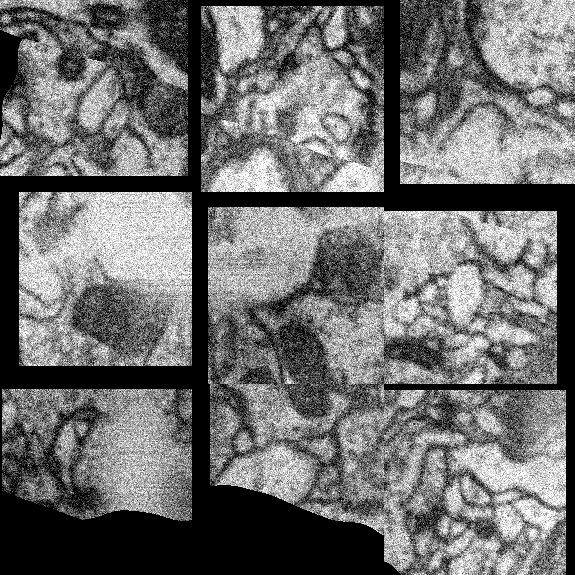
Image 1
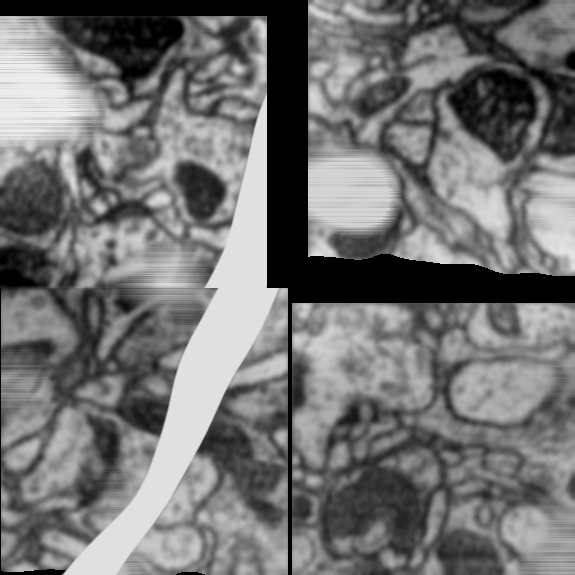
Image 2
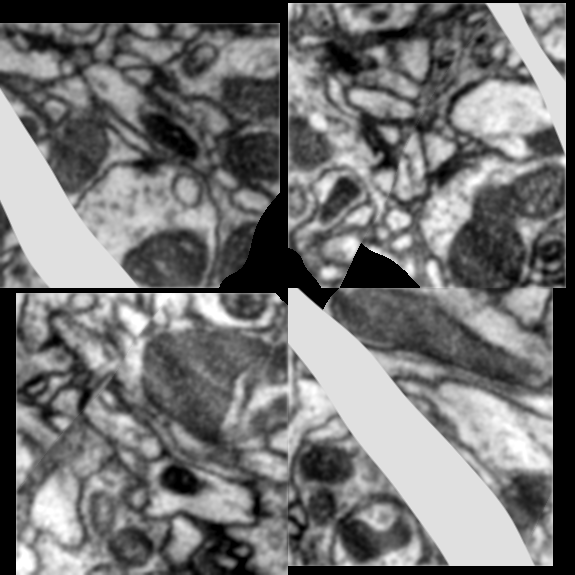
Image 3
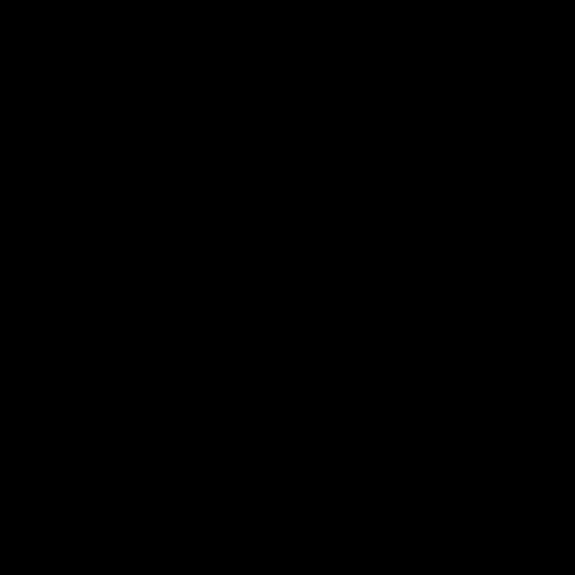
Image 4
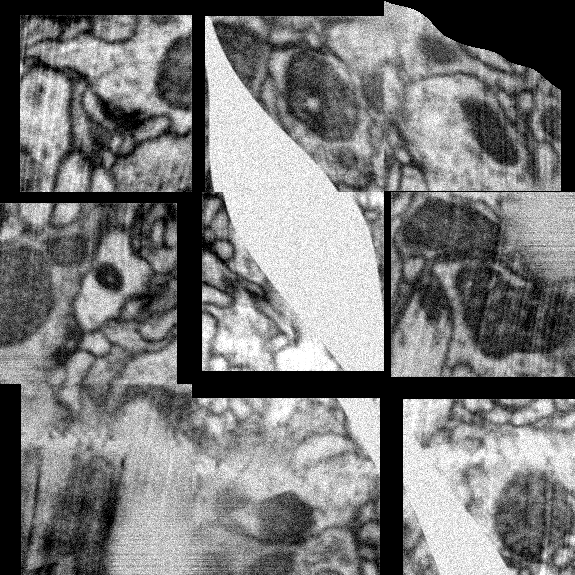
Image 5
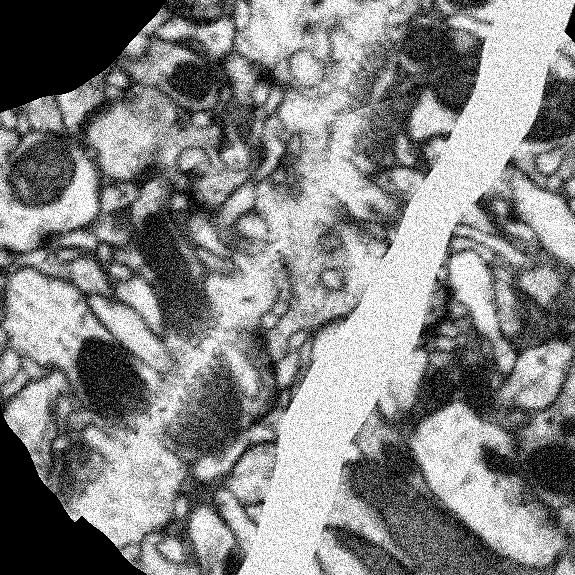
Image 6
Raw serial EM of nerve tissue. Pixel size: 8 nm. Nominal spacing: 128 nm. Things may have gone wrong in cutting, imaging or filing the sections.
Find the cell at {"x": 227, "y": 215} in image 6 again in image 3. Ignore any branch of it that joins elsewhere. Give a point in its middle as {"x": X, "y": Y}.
{"x": 227, "y": 562}

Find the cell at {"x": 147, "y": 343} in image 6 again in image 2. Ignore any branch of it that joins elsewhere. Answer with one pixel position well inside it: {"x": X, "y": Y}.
{"x": 415, "y": 142}

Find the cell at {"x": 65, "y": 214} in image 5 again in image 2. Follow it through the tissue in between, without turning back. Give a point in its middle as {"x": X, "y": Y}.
{"x": 421, "y": 109}

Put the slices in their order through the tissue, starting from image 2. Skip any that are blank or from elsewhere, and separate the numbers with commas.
2, 1, 3, 5, 6

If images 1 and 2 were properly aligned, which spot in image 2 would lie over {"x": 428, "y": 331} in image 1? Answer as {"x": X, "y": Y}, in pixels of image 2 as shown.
{"x": 71, "y": 147}

